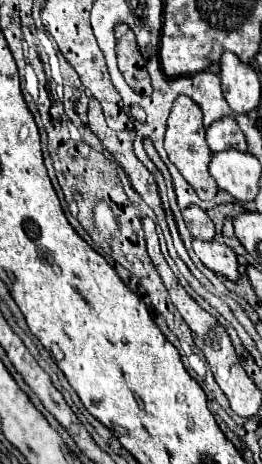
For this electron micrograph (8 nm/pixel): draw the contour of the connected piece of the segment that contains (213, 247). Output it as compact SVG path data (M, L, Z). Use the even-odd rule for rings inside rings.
M193 240L193 250L197 254L197 258L213 272L223 274L229 280L237 280L239 272L237 272L237 256L235 252L225 246L219 244L217 240L213 242L205 242L205 240Z

